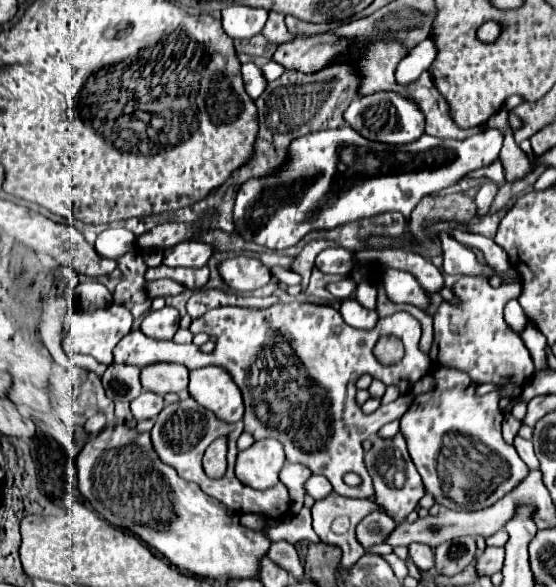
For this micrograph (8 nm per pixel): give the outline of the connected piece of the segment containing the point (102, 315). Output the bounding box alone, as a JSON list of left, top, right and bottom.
[63,304,133,366]

